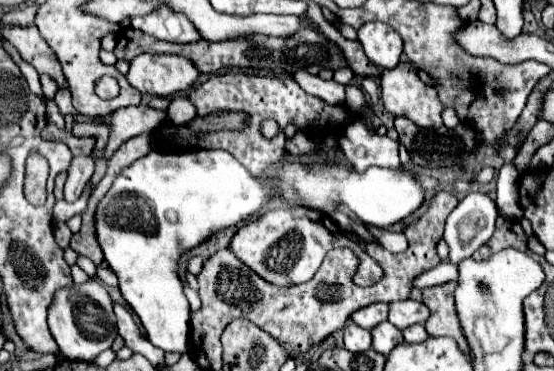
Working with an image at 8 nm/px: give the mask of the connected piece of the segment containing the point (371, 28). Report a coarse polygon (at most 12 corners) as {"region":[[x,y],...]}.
{"region":[[379,21],[365,23],[359,43],[381,69],[403,53],[399,33]]}

